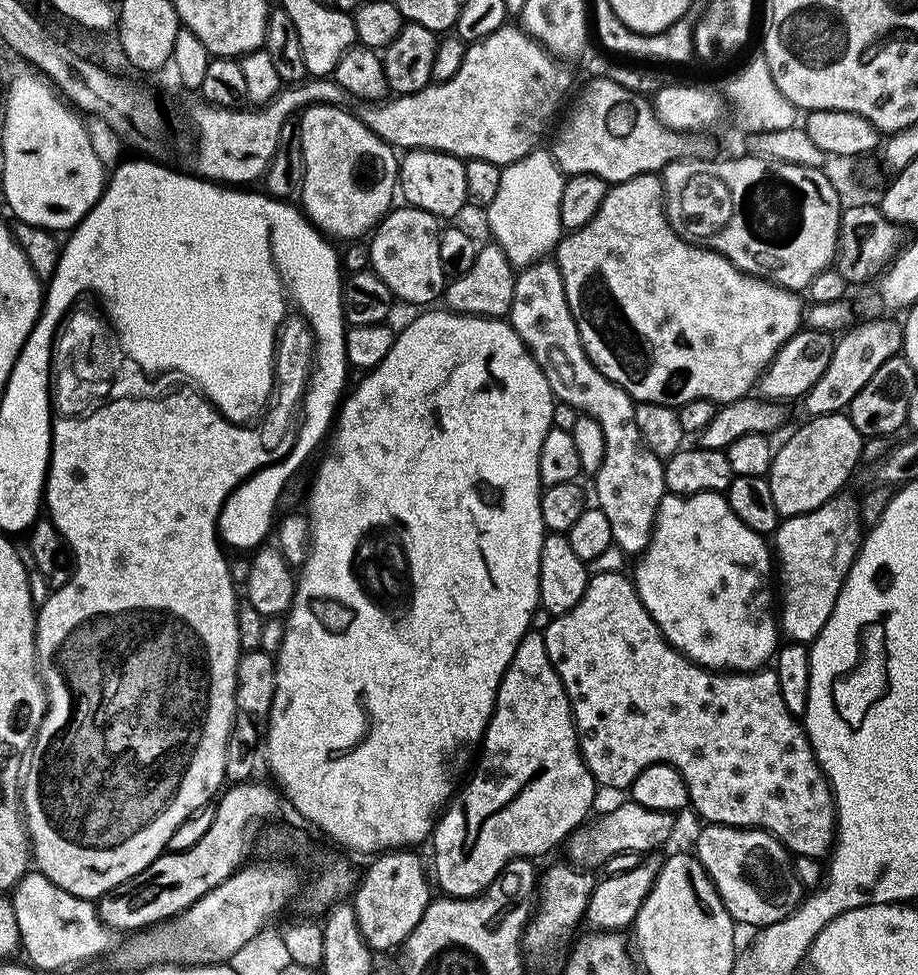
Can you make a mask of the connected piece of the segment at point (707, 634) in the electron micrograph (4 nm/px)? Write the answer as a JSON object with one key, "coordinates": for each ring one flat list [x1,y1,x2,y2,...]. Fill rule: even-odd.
{"coordinates":[[703,492,693,496,665,494,662,498,650,542,635,561,636,592,669,644,702,668,754,672,765,667,778,651,778,616,774,608,772,612,774,556,769,541,764,540,730,510,727,495]]}

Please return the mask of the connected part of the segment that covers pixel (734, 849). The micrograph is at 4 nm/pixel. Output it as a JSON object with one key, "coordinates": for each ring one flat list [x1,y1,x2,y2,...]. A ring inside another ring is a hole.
{"coordinates":[[705,823,703,827,696,836,696,861,712,879,737,925,753,924,756,930,767,928,797,908,802,899,800,880,788,861,788,849,775,836,760,828,734,828,730,824]]}

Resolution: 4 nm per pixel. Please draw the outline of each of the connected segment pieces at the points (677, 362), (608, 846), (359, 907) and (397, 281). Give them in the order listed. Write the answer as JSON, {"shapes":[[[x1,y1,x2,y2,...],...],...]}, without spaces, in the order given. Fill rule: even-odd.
{"shapes":[[[656,174,640,175,630,178,628,181,622,181,618,184,613,184,609,187,606,198,602,202,602,206,598,210,598,214,593,218,589,224,582,226,578,230,567,233,557,243,554,249,554,259,558,270,562,274,562,286,566,286,566,302,570,302,570,314,574,314,574,322,578,326,578,334,582,346,586,350,586,354,590,358,590,362,594,362,594,366,598,366,598,370,602,370,602,374,606,374,606,378,610,378,610,382,614,382,618,386,622,386,622,390,626,390,631,394,632,399,641,404,670,404,679,406,686,402,694,402,695,400,710,400,717,405,728,404,732,400,741,400,742,397,749,395,757,387,760,377,763,375,768,363,774,359,778,354,778,350,784,345,788,339,794,335,795,332,801,331,802,321,805,319,806,304,800,301,801,297,797,293,792,292,788,288,780,288,776,284,769,283,768,280,761,280,756,276,747,276,746,273,740,272,729,262,724,256,719,256,717,252,712,251,711,248,705,248,698,244,690,244,687,240,683,240,680,235,672,229,668,216,664,213,664,186,661,177]],[[628,798,625,799,625,804,610,809,605,816,594,820,581,824,573,830,566,841,567,859,573,865,583,866,589,870,598,869,599,864,600,867,607,865,608,860,614,858,614,854,623,852,647,854,655,848,662,847,671,838,672,831,676,828,677,817,662,810,646,810,646,806,638,806]],[[391,849,379,853,357,883,352,905,360,932,375,953,403,945,406,937,425,913,432,893,424,874,421,860,409,849]],[[396,206,389,211,388,215,380,221,378,227,371,233,370,243,368,244,368,249,370,250,370,260,371,260,371,271,378,274,378,278,382,278,382,282,386,282,386,286,390,286,393,297,397,300,405,300,408,303,416,304,419,306,428,306,432,299,439,297,443,293,446,287,446,277,444,274,444,267,440,261,440,233,442,231,441,221,434,214,430,214,426,210,421,208,414,208,411,206]]]}

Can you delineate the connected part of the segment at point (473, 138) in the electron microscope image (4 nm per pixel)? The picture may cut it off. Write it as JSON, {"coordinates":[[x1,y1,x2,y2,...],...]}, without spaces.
{"coordinates":[[505,26,465,47,462,66,449,80,433,82,409,96,396,96,383,102,364,102,358,115,375,136,396,150,425,148,459,156,461,160,485,160,501,166,518,162,541,147,540,139,548,132,552,119,560,112,572,88,572,72,563,59,557,59,547,48,528,35,523,27]]}

